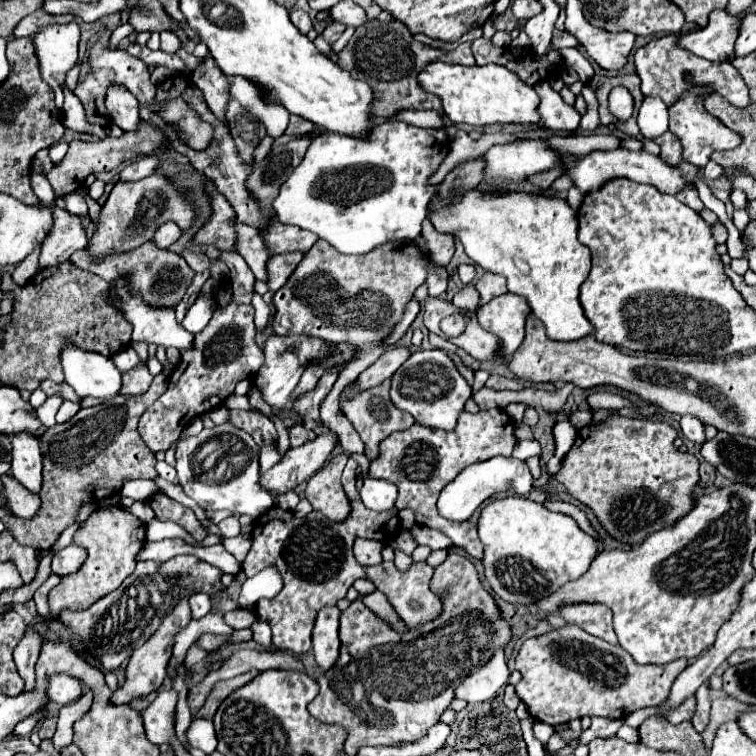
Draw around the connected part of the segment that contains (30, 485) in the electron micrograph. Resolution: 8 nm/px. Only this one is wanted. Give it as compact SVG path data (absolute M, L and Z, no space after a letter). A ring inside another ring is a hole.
M31 433L11 435L11 475L23 483L29 491L39 493L41 489L41 451L39 437Z

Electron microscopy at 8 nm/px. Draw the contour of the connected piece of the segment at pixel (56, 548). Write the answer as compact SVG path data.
M75 523L75 525L71 525L71 527L67 527L63 533L61 533L61 537L57 539L55 545L51 547L48 552L56 555L63 547L67 547L69 543L73 543L73 533L77 533L79 531L79 527L81 527L81 523Z

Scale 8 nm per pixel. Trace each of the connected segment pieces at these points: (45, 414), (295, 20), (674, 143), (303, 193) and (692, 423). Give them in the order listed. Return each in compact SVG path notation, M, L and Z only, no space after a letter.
M53 395L53 397L47 397L47 401L37 409L37 419L45 425L45 427L53 427L55 425L55 413L59 409L59 405L63 403L61 397Z
M293 9L293 11L289 13L289 17L291 17L291 23L293 23L295 27L299 27L299 29L301 29L301 33L303 33L303 35L307 35L307 33L311 31L313 23L311 23L311 17L309 17L309 13Z
M669 131L663 133L661 137L654 139L655 143L661 147L661 153L659 157L663 161L667 161L667 165L679 165L681 163L681 153L683 153L683 147L679 145L679 139L675 135L671 135Z
M397 121L375 125L363 139L337 133L317 135L311 141L301 165L293 169L289 179L281 185L279 197L273 201L273 209L281 223L313 231L319 239L331 243L339 253L361 255L389 241L411 241L421 233L429 201L437 193L437 185L431 185L429 177L445 159L445 135L445 127L423 129Z
M685 415L681 417L681 431L685 435L685 439L693 441L693 443L703 443L705 441L705 429L703 429L703 423L693 417L693 415Z

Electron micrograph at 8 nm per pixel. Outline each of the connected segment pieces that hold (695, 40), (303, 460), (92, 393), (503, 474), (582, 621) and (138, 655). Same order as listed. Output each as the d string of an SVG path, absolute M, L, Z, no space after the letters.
M715 11L711 13L707 27L679 35L677 45L709 61L733 61L733 43L737 39L739 27L739 17L727 15L725 11Z
M319 435L315 441L289 449L277 465L261 475L261 487L275 493L287 493L295 489L325 465L335 445L337 435Z
M63 345L61 363L65 381L79 397L109 399L121 389L121 371L109 357Z
M491 457L487 461L473 463L473 465L465 467L441 491L439 501L437 501L439 515L443 515L445 519L453 519L453 521L467 521L481 507L481 503L485 503L487 499L491 499L491 495L501 493L505 489L513 489L517 495L529 495L529 491L533 489L533 475L525 461L519 461L513 457L509 457L509 459L507 457Z
M563 605L559 615L567 623L579 625L583 631L601 637L607 643L617 643L611 625L611 609L607 609L607 605Z
M183 598L183 601L177 603L177 607L163 619L163 623L159 625L159 629L149 637L149 641L145 645L141 645L139 649L133 651L131 659L129 659L129 665L125 669L125 685L119 687L113 695L111 695L111 701L117 703L117 705L123 705L123 703L131 703L133 697L139 697L139 695L147 695L155 689L159 689L159 685L163 683L163 679L167 677L165 673L165 667L171 659L171 651L173 651L173 643L175 643L175 635L185 629L185 625L191 621L191 610L188 604L188 598Z

